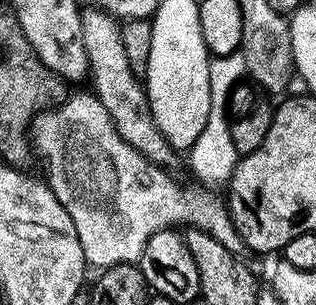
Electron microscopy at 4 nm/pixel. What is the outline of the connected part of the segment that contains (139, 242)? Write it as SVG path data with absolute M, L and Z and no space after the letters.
M86 91L87 93L72 92L67 100L61 105L55 106L54 109L48 109L46 113L40 113L34 121L31 122L31 148L37 161L43 164L42 176L47 182L47 186L53 191L53 195L57 199L57 203L61 203L61 207L65 209L69 215L69 219L73 221L73 227L77 229L77 239L81 243L81 251L85 255L88 266L95 265L99 271L104 271L113 268L115 265L129 265L138 262L139 257L145 251L145 243L149 243L149 239L157 231L168 227L190 227L200 229L209 235L222 238L223 225L225 229L225 205L222 200L214 201L207 193L186 193L173 178L170 177L166 168L157 166L146 157L142 157L136 149L129 147L129 143L125 143L125 139L121 139L121 135L117 135L117 131L113 127L113 119L109 119L109 111L105 111L105 107L101 107L101 103L95 98L94 92Z

